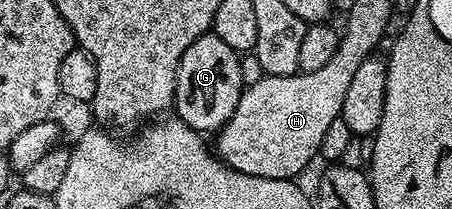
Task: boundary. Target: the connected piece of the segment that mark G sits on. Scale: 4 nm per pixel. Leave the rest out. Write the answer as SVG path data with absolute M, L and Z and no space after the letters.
M212 33L200 35L179 61L176 118L183 120L192 131L216 133L231 117L231 113L235 113L235 105L239 105L242 90L241 55Z

